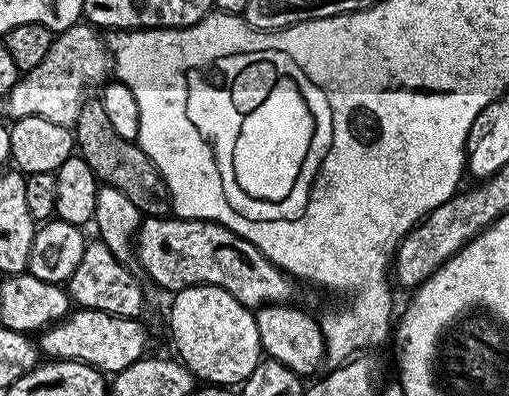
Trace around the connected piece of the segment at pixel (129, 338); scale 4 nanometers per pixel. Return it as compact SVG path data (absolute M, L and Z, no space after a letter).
M76 307L62 320L38 333L37 347L44 357L51 360L78 360L104 374L114 374L143 359L148 351L147 332L143 329L143 322L134 316L114 316L101 310Z

